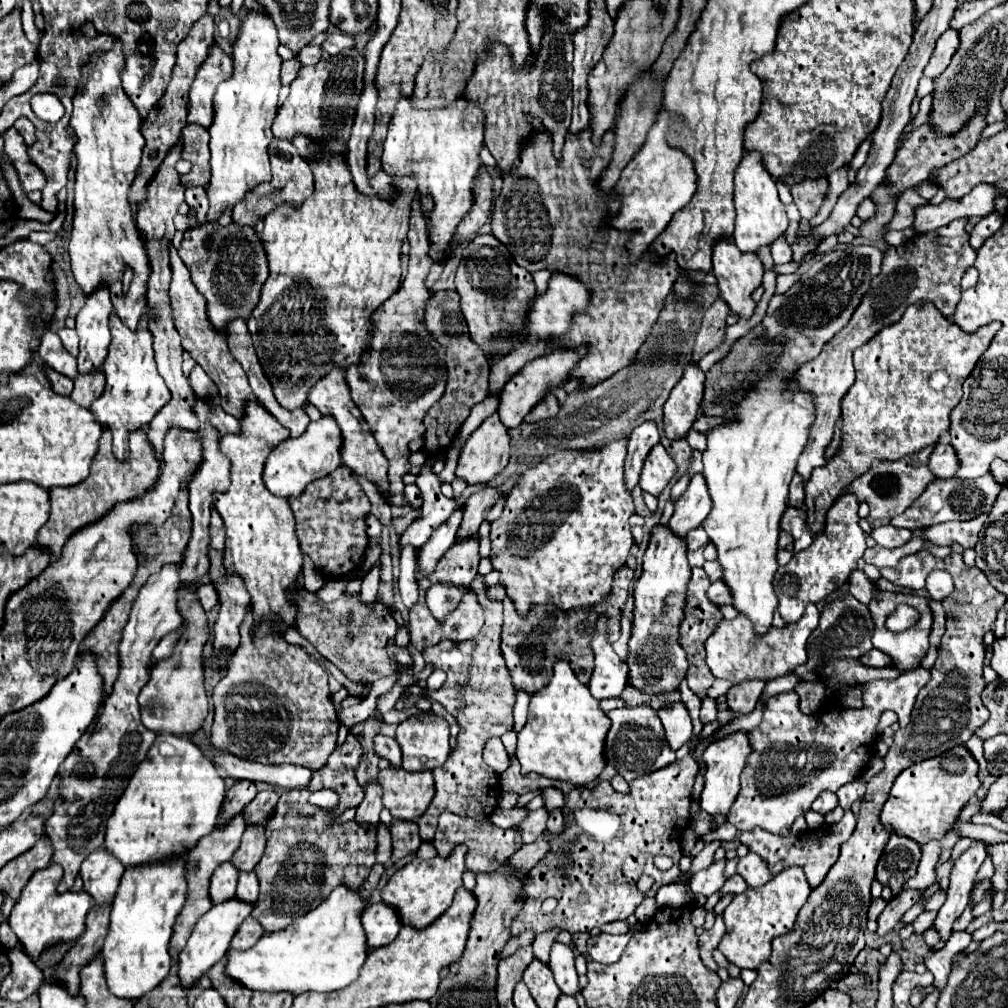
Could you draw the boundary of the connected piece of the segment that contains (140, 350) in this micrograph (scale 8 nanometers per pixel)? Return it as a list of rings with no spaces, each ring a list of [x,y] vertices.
[[[112,315],[110,331],[112,331],[112,343],[108,349],[108,357],[104,361],[106,389],[90,405],[90,411],[94,413],[94,419],[112,433],[114,457],[118,461],[128,461],[128,457],[130,457],[128,435],[132,431],[146,427],[154,419],[154,415],[171,399],[171,393],[156,369],[152,333],[148,329],[148,317],[144,315],[138,329],[132,331],[116,315]]]

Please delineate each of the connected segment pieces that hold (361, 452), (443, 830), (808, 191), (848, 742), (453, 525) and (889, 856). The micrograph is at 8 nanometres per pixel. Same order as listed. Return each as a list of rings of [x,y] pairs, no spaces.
[[[332,369],[324,381],[318,381],[316,387],[312,387],[312,393],[308,395],[310,403],[320,409],[322,415],[330,415],[336,419],[342,431],[342,463],[348,465],[356,475],[362,475],[370,479],[374,485],[384,485],[384,473],[388,471],[388,459],[384,457],[380,445],[376,443],[372,431],[368,429],[368,423],[364,421],[362,413],[356,409],[356,403],[352,401],[348,393],[348,385],[344,381],[342,369]]]
[[[442,813],[438,819],[438,829],[436,829],[436,837],[434,837],[434,847],[438,851],[440,857],[448,857],[456,845],[464,843],[468,845],[468,871],[472,873],[492,873],[496,871],[500,865],[504,865],[504,861],[516,853],[522,847],[520,841],[520,833],[516,829],[500,829],[496,825],[492,825],[490,821],[468,821],[468,817],[456,817],[454,813]]]
[[[820,179],[820,181],[802,181],[794,187],[790,187],[790,193],[794,197],[794,203],[802,215],[802,219],[812,219],[822,201],[824,201],[824,193],[826,193],[828,181]]]
[[[922,667],[904,671],[892,681],[868,681],[862,683],[862,709],[836,705],[833,696],[814,715],[804,715],[800,711],[796,691],[766,699],[760,725],[748,731],[752,753],[746,759],[740,777],[742,791],[728,813],[728,821],[740,831],[760,827],[774,835],[790,835],[794,819],[804,815],[822,791],[836,793],[842,785],[856,781],[860,769],[866,769],[874,751],[872,743],[878,739],[876,727],[882,711],[898,709],[895,713],[903,716],[903,722],[899,722],[901,728],[908,725],[916,695],[928,681],[930,671]]]
[[[454,511],[450,515],[450,519],[446,523],[442,523],[432,535],[430,539],[418,549],[418,571],[424,575],[424,577],[430,577],[434,573],[434,567],[436,563],[440,561],[440,557],[454,545],[454,539],[456,539],[456,529],[460,525],[460,517],[462,517],[462,511]]]
[[[890,835],[890,841],[884,847],[884,855],[876,867],[876,881],[880,885],[888,885],[892,895],[902,891],[902,885],[916,875],[920,863],[920,845],[908,841],[908,837]]]

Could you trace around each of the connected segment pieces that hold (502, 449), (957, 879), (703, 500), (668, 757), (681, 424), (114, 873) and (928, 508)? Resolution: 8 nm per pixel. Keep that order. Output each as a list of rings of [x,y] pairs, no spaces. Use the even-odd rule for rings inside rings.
[[[494,413],[462,445],[460,457],[458,457],[458,467],[456,467],[456,477],[464,479],[468,485],[486,485],[498,473],[504,471],[504,467],[508,465],[508,457],[510,457],[508,429],[504,429],[504,425],[500,423],[498,415]]]
[[[974,841],[954,863],[950,871],[950,887],[946,895],[946,903],[940,907],[940,913],[934,921],[934,927],[940,933],[940,939],[948,939],[952,933],[952,923],[962,915],[968,905],[972,883],[976,871],[986,859],[986,843]]]
[[[694,475],[686,493],[678,499],[674,507],[674,515],[668,521],[668,527],[674,535],[686,537],[688,531],[702,525],[704,517],[708,517],[712,507],[712,499],[708,497],[708,489],[704,485],[702,475]]]
[[[648,705],[627,706],[611,710],[607,713],[607,716],[611,720],[611,726],[606,736],[606,758],[610,762],[616,762],[613,746],[618,736],[618,773],[626,781],[632,781],[632,779],[642,777],[642,775],[652,773],[652,771],[658,771],[658,769],[662,769],[666,765],[672,765],[676,755],[672,753],[672,749],[668,749],[668,743],[664,741],[664,729],[662,729],[660,719],[658,719],[657,712],[654,709],[650,709]],[[627,725],[632,726],[630,727],[632,745],[630,745],[630,737],[620,737],[620,730]]]
[[[688,365],[684,377],[664,403],[664,433],[670,441],[684,439],[698,419],[698,407],[704,395],[704,377],[704,371],[696,365]]]
[[[104,849],[90,853],[84,865],[80,867],[84,891],[94,899],[98,907],[112,905],[122,873],[124,867],[114,857],[106,857]]]
[[[986,473],[984,477],[978,477],[978,479],[934,479],[928,485],[928,489],[920,495],[920,499],[916,499],[916,505],[912,505],[912,509],[906,509],[900,517],[894,517],[892,525],[904,527],[904,529],[918,529],[918,527],[928,527],[942,521],[952,521],[952,519],[958,519],[958,521],[974,519],[992,509],[1000,491],[1002,491],[1002,485],[994,481],[992,473]]]

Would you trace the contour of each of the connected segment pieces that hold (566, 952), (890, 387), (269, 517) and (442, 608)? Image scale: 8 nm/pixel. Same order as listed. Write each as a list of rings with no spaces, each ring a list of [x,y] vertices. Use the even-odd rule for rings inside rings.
[[[554,943],[552,945],[552,953],[550,953],[550,969],[554,973],[556,985],[560,987],[560,991],[564,995],[576,995],[580,993],[580,985],[578,985],[578,973],[574,969],[574,955],[570,951],[570,947],[562,945],[562,943]]]
[[[920,301],[910,305],[896,325],[880,331],[880,337],[856,349],[856,381],[842,399],[840,451],[824,467],[814,469],[806,483],[804,503],[812,535],[824,531],[826,513],[832,503],[875,460],[898,461],[904,455],[918,453],[918,445],[934,445],[940,435],[950,429],[950,413],[962,399],[962,383],[1000,329],[994,325],[996,323],[982,327],[978,333],[964,333],[958,325],[936,313],[932,305]],[[846,444],[852,445],[858,457],[843,452]]]
[[[260,403],[248,405],[244,417],[240,419],[240,435],[224,435],[220,439],[220,451],[232,461],[230,477],[232,485],[226,493],[216,495],[216,511],[220,513],[226,529],[224,547],[224,569],[226,573],[240,575],[250,597],[254,623],[260,625],[262,619],[270,623],[270,633],[280,635],[278,621],[286,627],[296,625],[296,601],[290,597],[292,583],[302,573],[302,551],[294,529],[294,517],[288,501],[272,495],[264,481],[262,469],[270,451],[288,439],[288,429],[282,427],[272,413],[268,413]]]
[[[433,584],[427,591],[426,604],[436,620],[441,622],[457,607],[464,593],[465,587],[462,586]]]

